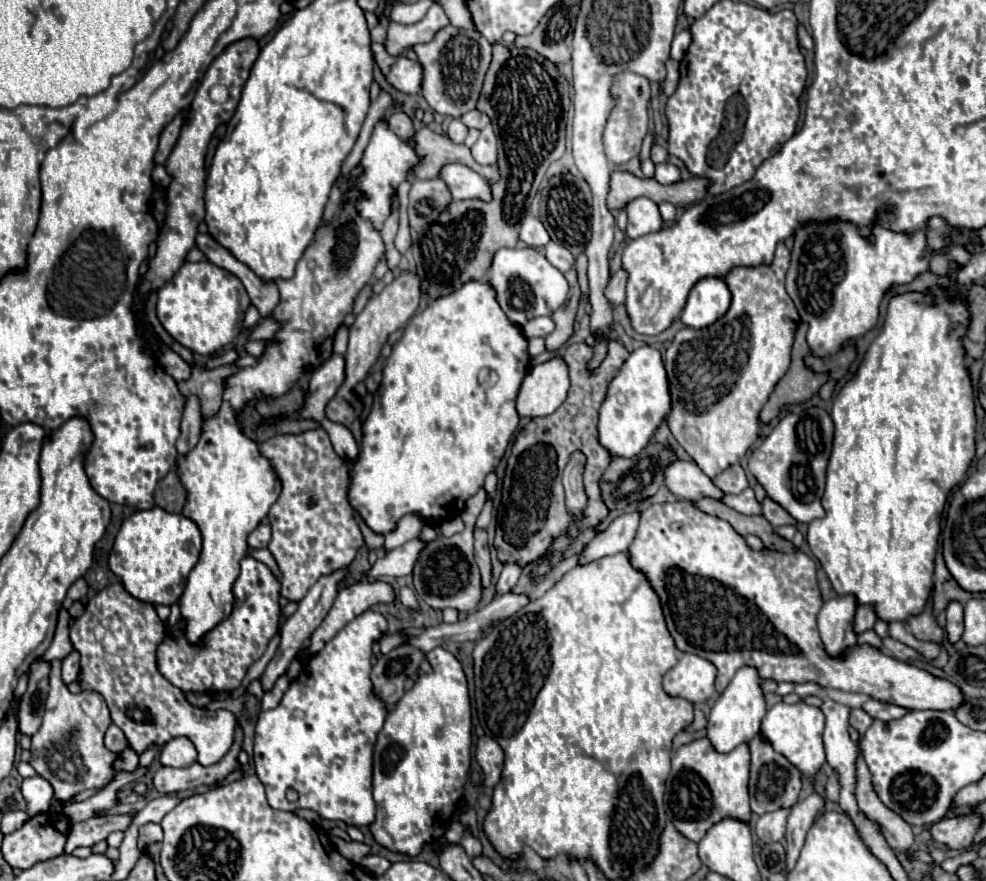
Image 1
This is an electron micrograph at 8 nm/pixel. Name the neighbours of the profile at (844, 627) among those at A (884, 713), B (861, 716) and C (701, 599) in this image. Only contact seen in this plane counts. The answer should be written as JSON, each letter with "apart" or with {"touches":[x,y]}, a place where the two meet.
{"A":"apart","B":"apart","C":{"touches":[822,640]}}

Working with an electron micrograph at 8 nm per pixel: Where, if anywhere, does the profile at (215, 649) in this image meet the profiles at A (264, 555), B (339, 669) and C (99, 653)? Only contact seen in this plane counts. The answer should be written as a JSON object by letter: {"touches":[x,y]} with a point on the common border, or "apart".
{"A":{"touches":[265,564]},"B":"apart","C":{"touches":[157,663]}}

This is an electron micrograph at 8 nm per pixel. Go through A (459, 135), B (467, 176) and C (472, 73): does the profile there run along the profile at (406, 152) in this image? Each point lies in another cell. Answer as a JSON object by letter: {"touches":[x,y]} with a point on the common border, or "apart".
{"A":"apart","B":"apart","C":"apart"}

